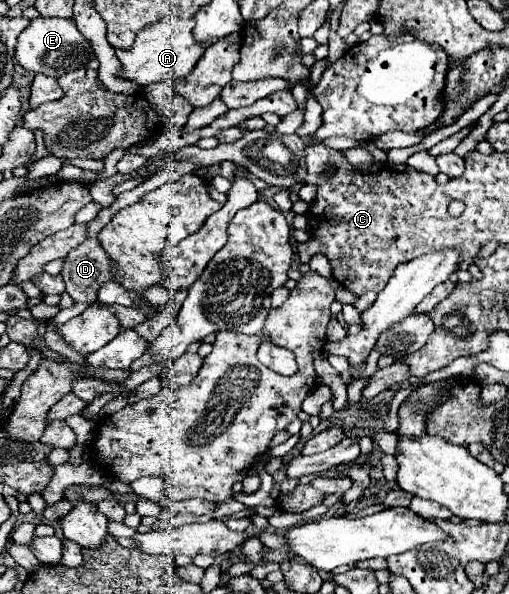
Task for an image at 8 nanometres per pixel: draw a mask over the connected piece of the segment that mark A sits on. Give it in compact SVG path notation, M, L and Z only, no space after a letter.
M166 17L166 19L160 19L158 23L152 23L150 27L144 27L136 35L130 51L116 51L124 67L122 77L142 87L156 81L174 81L174 79L186 77L194 69L202 53L206 51L206 47L202 47L202 43L194 39L192 29L194 29L194 17L192 19Z

